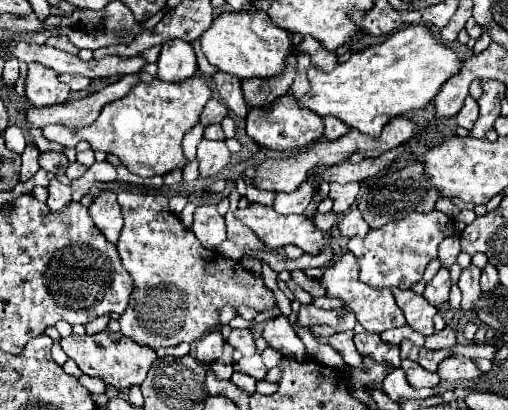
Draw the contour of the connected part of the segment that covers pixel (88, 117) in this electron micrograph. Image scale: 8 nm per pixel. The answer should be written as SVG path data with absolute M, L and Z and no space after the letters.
M138 74L122 76L118 82L82 98L82 100L74 100L74 102L66 102L66 104L58 104L58 106L46 106L46 108L30 106L28 112L18 114L18 120L20 122L28 120L38 128L44 128L48 124L62 124L70 130L78 130L78 128L92 124L106 104L126 96L138 82L140 82Z

